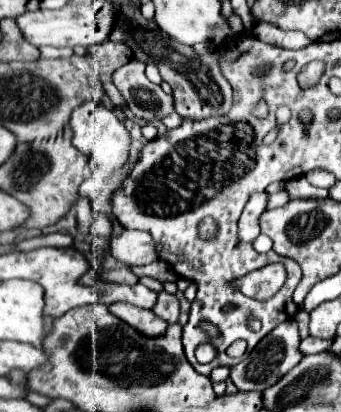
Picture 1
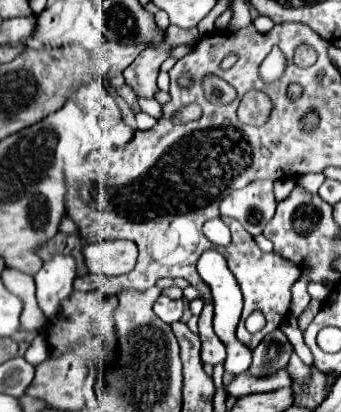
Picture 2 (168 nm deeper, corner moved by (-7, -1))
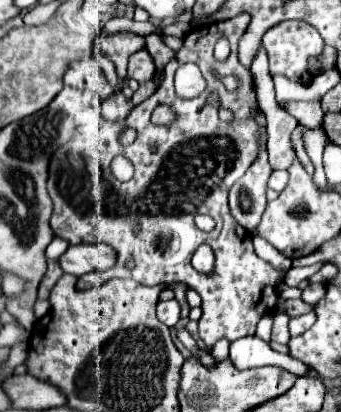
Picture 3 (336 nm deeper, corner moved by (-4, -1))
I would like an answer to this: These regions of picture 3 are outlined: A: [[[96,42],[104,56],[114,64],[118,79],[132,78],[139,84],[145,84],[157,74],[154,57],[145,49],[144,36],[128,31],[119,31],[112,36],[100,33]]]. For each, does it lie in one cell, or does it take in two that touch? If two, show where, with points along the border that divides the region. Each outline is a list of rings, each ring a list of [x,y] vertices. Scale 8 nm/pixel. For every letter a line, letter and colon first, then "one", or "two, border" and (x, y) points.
A: two, border (144, 49), (136, 51), (128, 59), (126, 67), (127, 78)

